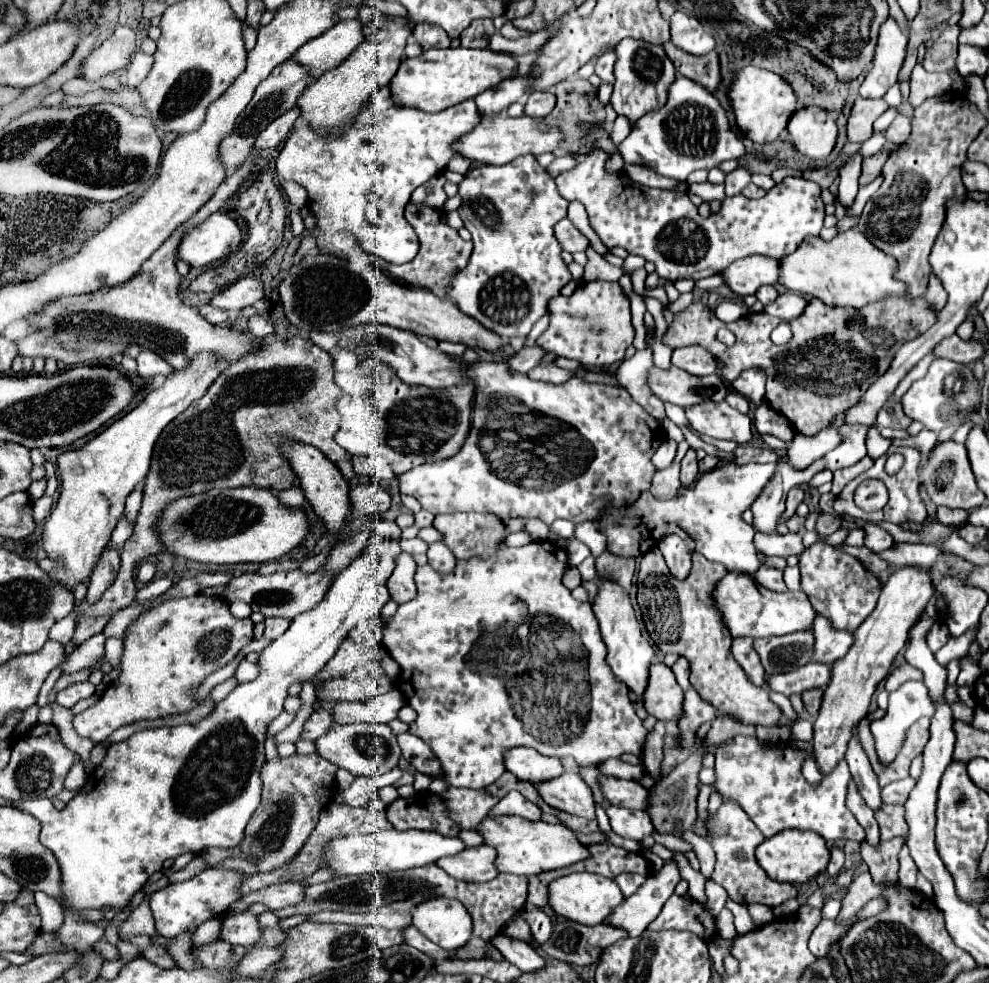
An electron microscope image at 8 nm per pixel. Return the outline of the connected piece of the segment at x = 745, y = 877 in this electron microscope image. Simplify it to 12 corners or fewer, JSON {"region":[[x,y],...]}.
{"region":[[736,802],[708,818],[712,880],[740,904],[798,896],[754,852],[766,838]]}

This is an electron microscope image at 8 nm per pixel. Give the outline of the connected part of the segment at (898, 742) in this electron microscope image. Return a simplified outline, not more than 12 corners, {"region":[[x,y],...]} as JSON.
{"region":[[924,682],[890,692],[884,718],[872,722],[876,750],[892,762],[906,730],[934,714]]}

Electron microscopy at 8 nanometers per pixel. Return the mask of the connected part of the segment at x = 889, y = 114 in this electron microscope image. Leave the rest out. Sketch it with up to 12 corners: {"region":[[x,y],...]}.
{"region":[[889,109],[873,124],[874,132],[886,131],[897,117],[896,109]]}

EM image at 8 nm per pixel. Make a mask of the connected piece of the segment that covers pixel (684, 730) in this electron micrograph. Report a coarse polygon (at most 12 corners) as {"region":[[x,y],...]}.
{"region":[[696,690],[686,692],[682,722],[682,748],[696,744],[694,730],[716,718],[716,708]]}

